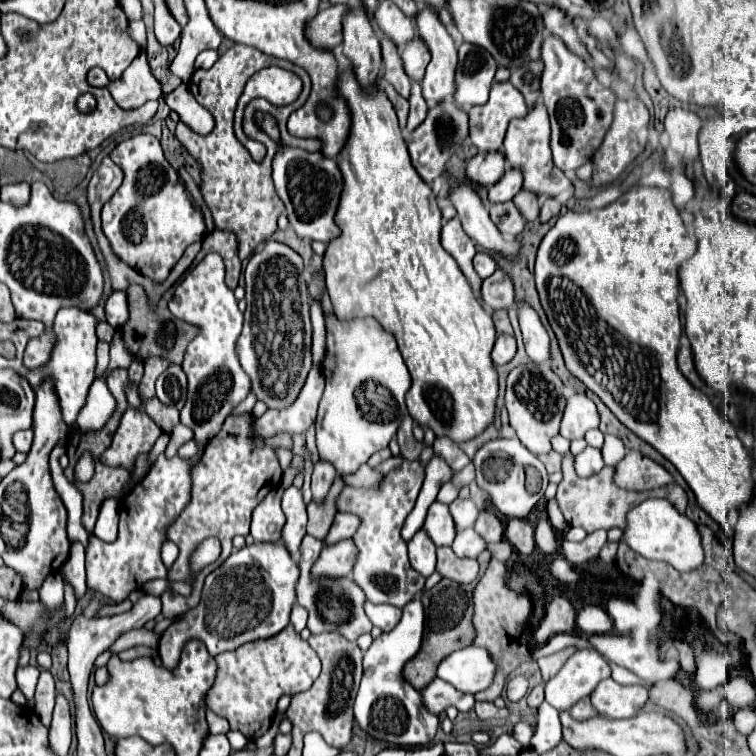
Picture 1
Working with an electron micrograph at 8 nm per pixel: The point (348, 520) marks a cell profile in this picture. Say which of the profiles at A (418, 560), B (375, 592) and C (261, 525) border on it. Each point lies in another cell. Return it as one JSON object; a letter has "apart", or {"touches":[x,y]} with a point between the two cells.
{"A":"apart","B":{"touches":[358,519]},"C":"apart"}

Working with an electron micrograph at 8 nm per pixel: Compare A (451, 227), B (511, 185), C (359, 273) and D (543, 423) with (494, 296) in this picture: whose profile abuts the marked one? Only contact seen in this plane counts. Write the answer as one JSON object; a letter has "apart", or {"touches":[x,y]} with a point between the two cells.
{"A":{"touches":[480,291]},"B":"apart","C":{"touches":[484,307]},"D":"apart"}

